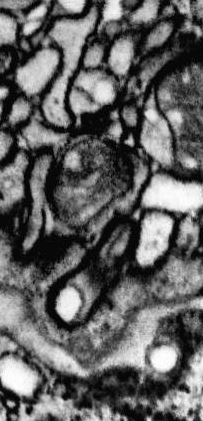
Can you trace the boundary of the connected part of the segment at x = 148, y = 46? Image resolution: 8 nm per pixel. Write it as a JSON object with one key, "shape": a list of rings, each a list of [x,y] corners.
{"shape":[[[174,16],[174,18],[164,18],[160,22],[156,22],[144,36],[142,40],[142,48],[146,52],[154,52],[154,50],[160,50],[162,46],[166,46],[170,42],[170,38],[176,34],[176,26],[178,26],[178,20],[180,16]]]}

